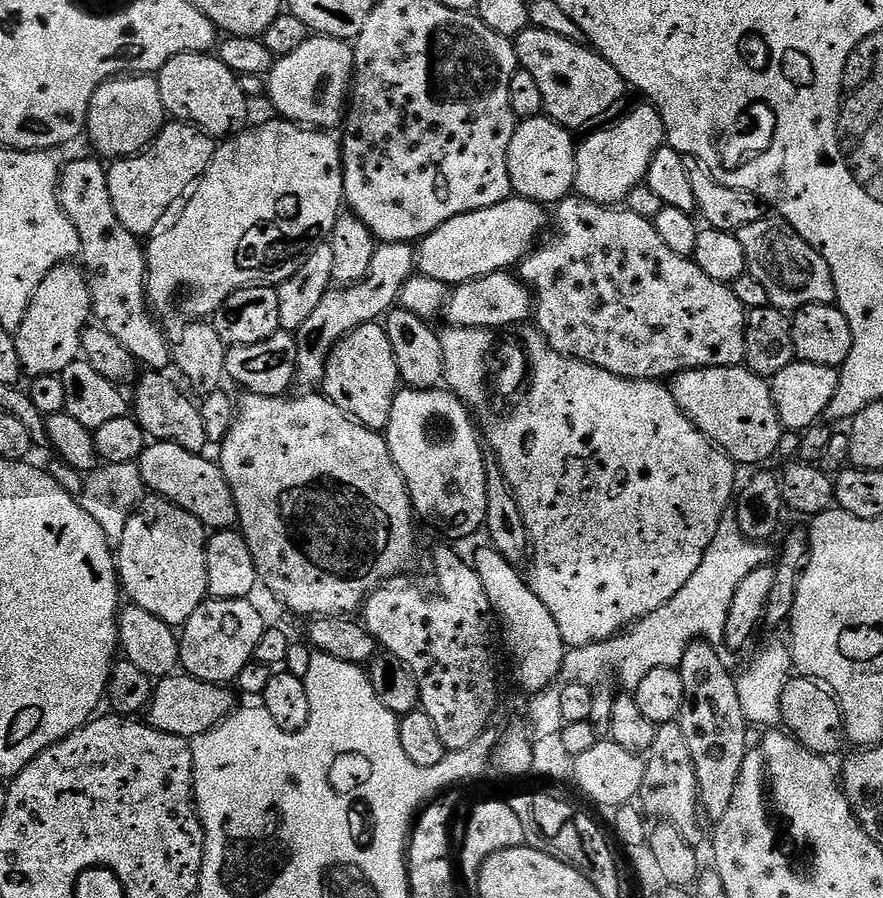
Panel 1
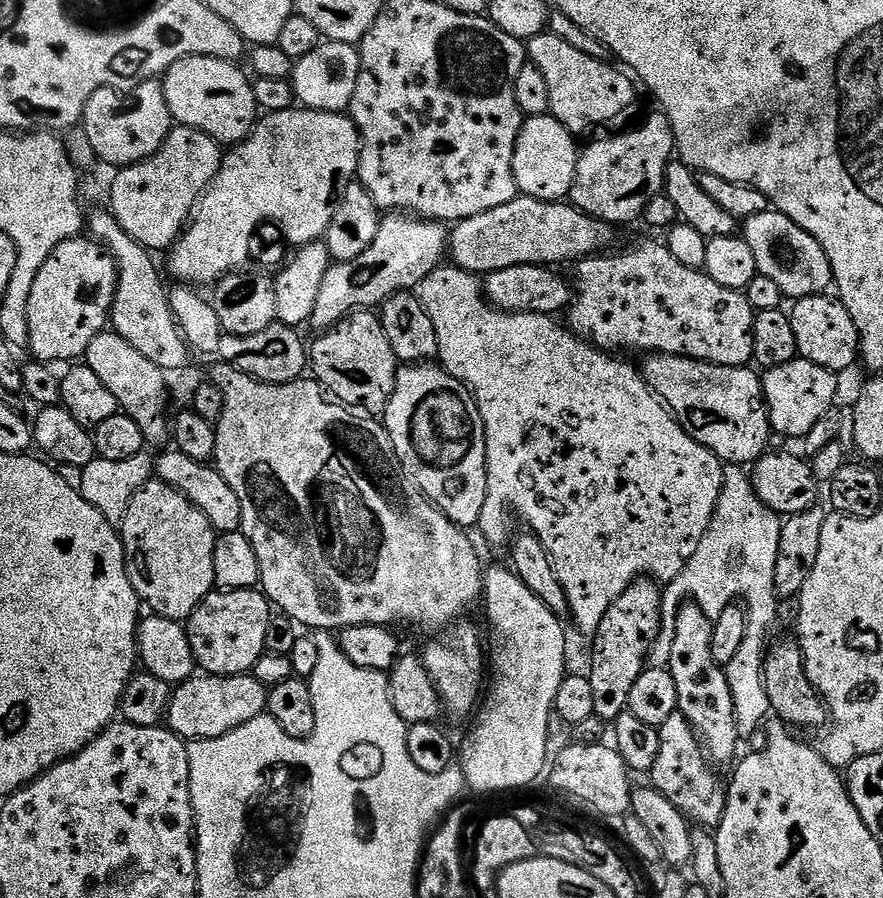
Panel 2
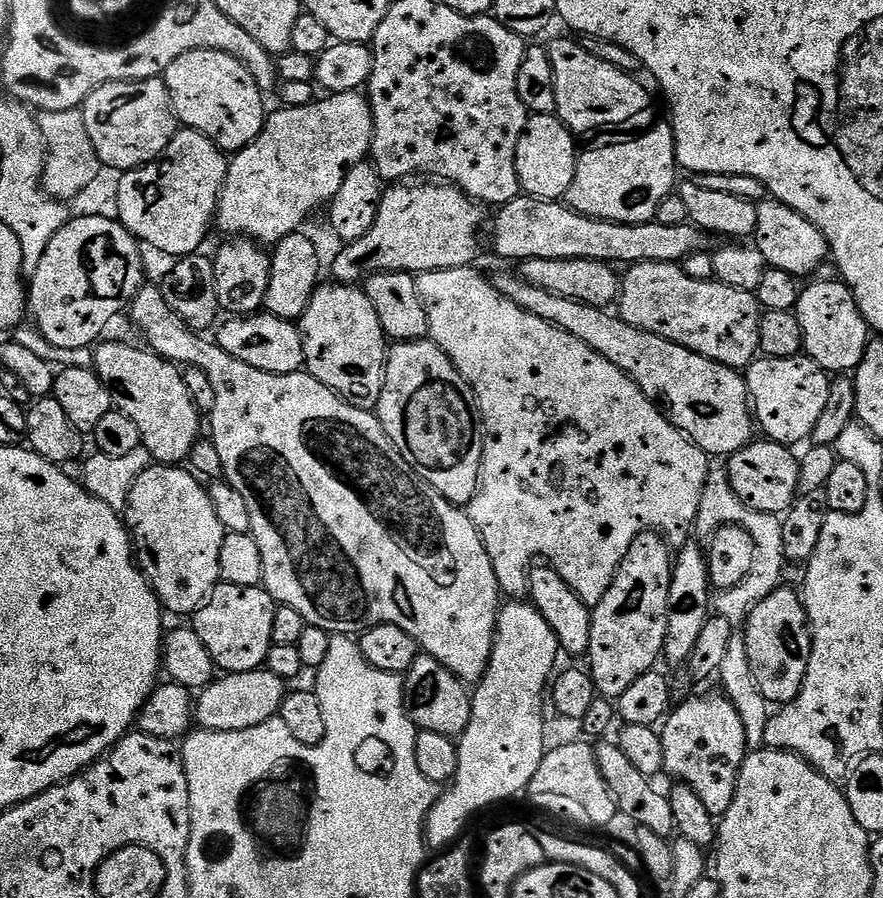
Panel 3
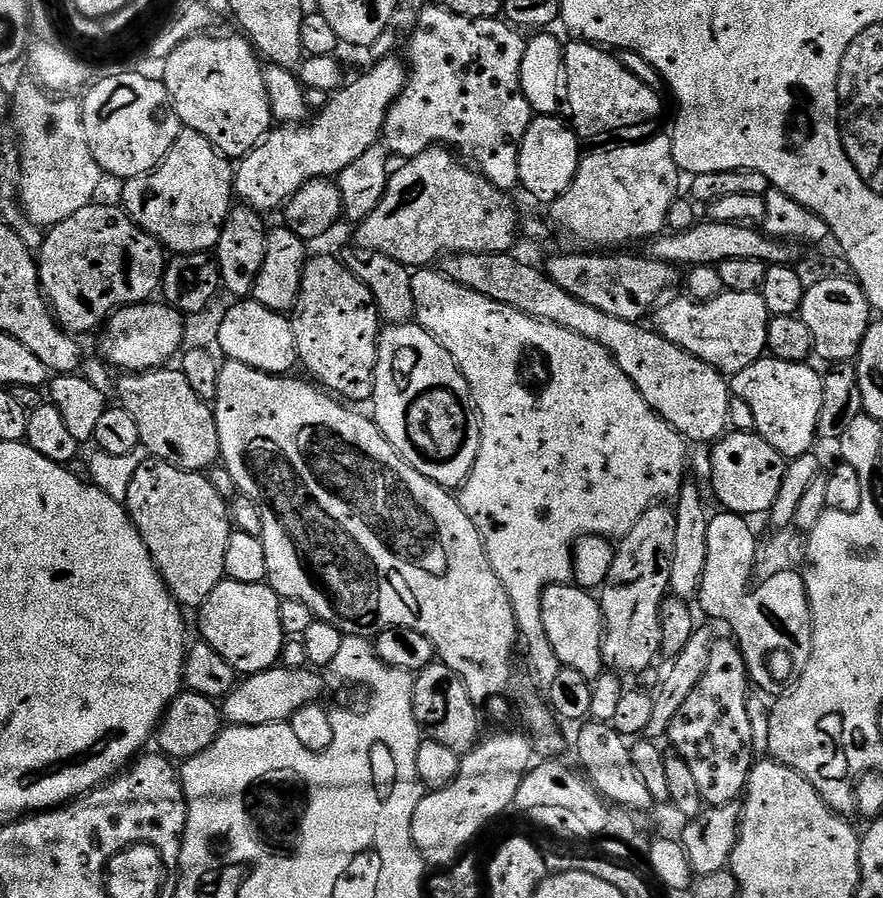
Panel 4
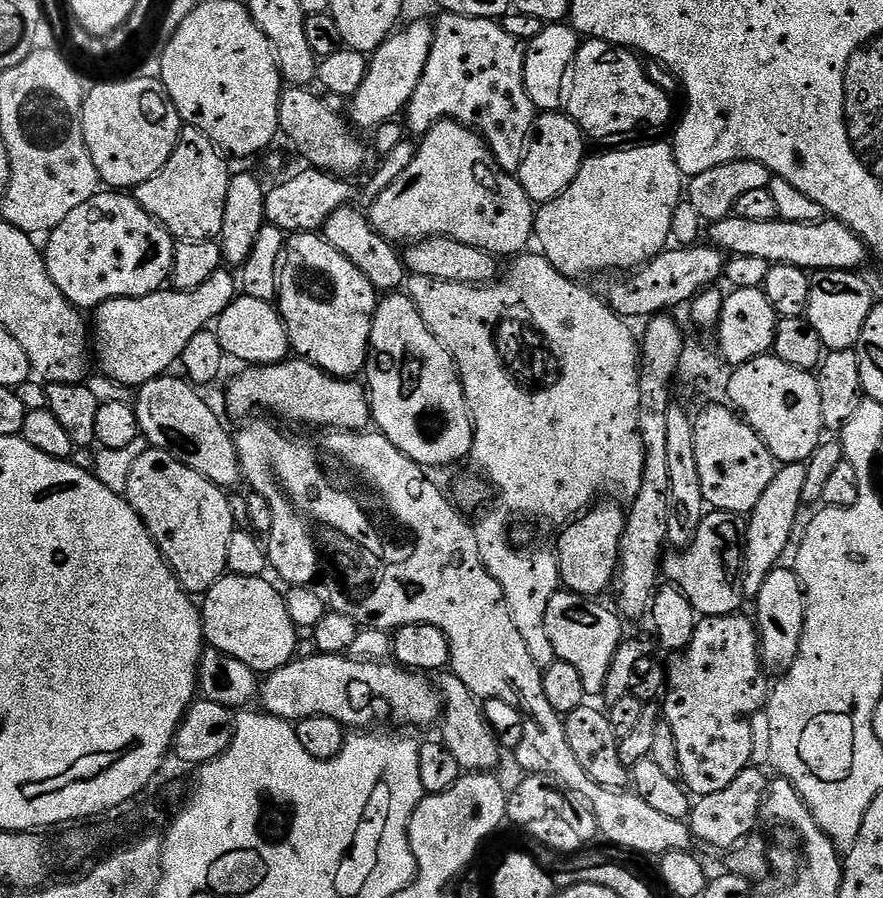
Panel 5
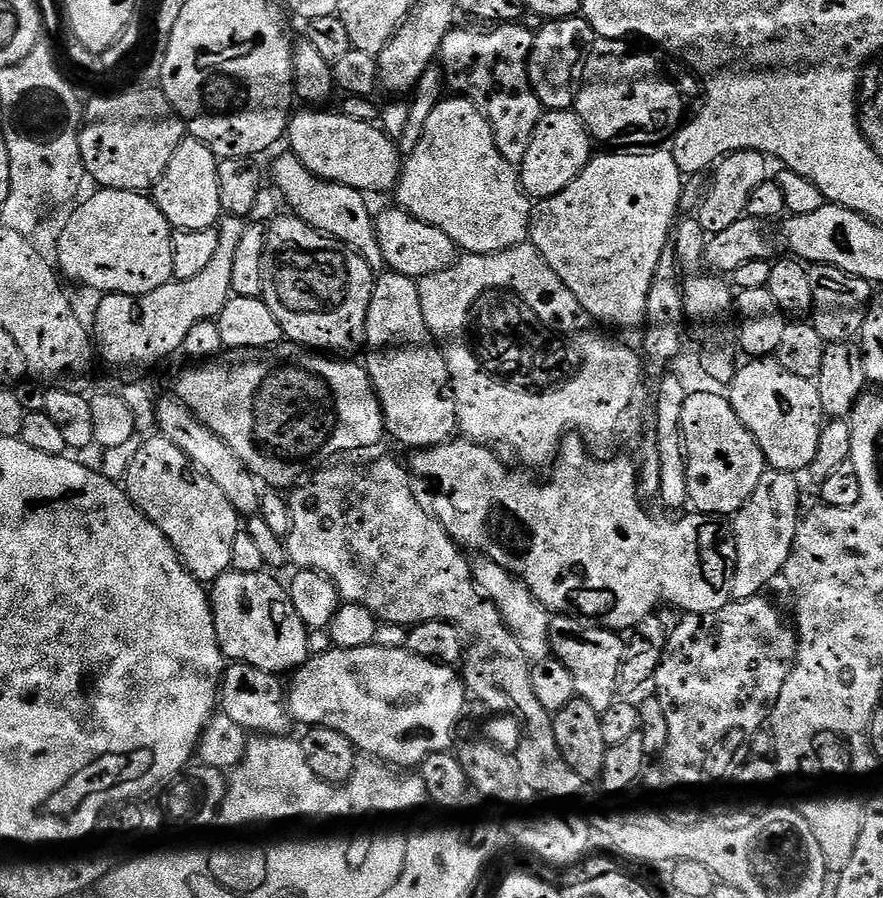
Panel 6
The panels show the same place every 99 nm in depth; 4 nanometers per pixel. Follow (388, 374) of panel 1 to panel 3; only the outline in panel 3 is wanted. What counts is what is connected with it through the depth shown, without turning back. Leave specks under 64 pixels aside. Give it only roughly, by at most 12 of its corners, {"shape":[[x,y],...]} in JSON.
{"shape":[[321,283],[298,327],[304,368],[379,409],[390,344],[367,291]]}

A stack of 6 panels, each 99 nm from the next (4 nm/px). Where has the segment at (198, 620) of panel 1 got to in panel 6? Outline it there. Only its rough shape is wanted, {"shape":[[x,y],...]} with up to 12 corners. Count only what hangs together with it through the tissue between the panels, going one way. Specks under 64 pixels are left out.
{"shape":[[223,572],[210,599],[232,662],[277,674],[310,658],[287,587]]}

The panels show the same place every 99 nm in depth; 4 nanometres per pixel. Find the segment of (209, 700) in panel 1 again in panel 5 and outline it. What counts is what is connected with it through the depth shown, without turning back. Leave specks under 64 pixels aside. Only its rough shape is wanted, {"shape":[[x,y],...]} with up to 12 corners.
{"shape":[[347,655],[293,658],[259,685],[267,715],[368,724],[381,700],[428,728],[427,675]]}

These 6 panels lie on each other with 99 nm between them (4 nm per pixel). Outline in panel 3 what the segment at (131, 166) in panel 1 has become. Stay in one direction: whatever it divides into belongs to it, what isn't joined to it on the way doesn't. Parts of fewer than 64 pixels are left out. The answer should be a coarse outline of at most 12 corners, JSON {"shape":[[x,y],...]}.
{"shape":[[181,127],[125,172],[118,219],[141,245],[195,256],[229,157]]}

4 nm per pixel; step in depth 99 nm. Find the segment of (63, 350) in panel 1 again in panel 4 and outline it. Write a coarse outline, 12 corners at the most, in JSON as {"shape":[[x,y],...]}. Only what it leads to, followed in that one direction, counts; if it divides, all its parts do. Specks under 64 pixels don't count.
{"shape":[[123,207],[47,229],[40,287],[92,332],[161,291],[166,252]]}

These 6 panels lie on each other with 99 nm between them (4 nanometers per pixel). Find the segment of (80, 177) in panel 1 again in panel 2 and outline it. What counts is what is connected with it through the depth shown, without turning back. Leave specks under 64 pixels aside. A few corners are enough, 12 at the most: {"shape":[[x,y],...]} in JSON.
{"shape":[[108,210],[86,232],[116,263],[111,331],[172,374],[190,349],[165,277]]}

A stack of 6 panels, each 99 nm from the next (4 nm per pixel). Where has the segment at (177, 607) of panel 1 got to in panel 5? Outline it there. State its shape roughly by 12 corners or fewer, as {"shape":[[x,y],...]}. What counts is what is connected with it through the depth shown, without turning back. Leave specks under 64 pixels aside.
{"shape":[[149,446],[125,493],[185,592],[228,572],[229,493]]}

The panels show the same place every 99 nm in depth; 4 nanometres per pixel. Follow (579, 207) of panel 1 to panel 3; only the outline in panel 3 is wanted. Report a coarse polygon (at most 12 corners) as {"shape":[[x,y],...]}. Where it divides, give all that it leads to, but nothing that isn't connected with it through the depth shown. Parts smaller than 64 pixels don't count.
{"shape":[[680,264],[631,265],[618,314],[744,370],[760,356],[756,293]]}

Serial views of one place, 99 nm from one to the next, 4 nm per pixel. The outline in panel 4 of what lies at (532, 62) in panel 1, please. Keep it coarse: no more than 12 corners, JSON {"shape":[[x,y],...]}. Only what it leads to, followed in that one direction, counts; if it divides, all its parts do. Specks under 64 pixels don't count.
{"shape":[[592,42],[564,50],[570,127],[588,141],[659,118],[661,93]]}

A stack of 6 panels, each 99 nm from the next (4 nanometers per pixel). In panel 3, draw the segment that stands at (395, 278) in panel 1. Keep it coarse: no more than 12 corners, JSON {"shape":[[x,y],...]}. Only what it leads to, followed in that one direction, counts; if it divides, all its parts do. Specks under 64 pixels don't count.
{"shape":[[447,182],[397,183],[331,279],[475,265],[483,211]]}

